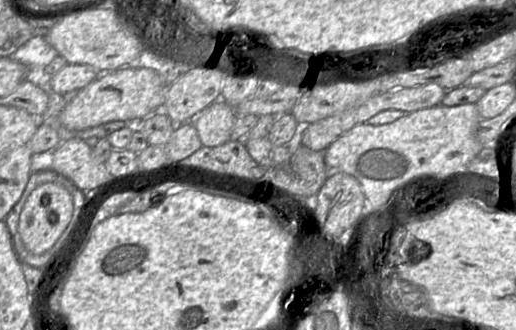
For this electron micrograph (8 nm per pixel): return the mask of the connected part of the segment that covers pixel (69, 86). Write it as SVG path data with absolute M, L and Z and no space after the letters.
M67 64L50 80L48 92L79 91L100 75L100 70L87 64Z

